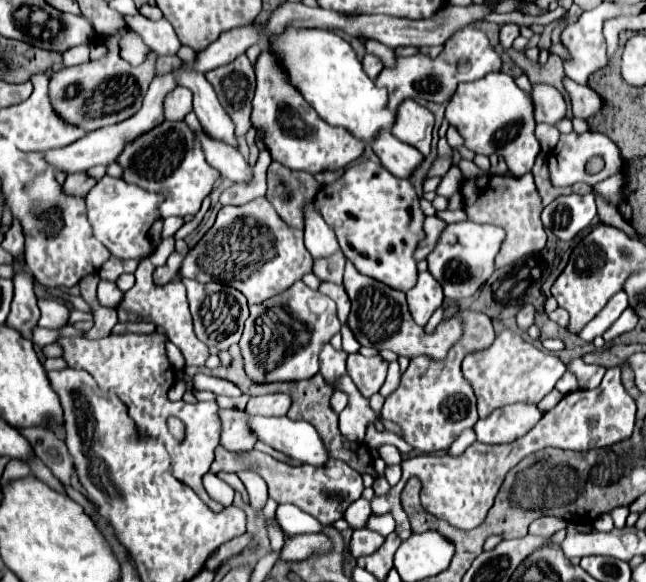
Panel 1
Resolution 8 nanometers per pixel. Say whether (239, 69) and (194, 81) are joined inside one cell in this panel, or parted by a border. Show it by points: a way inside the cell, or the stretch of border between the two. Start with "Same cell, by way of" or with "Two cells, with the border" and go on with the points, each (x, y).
Two cells, with the border (205, 74), (207, 81), (213, 86), (221, 105), (225, 108), (226, 114), (229, 114), (229, 117), (233, 120), (234, 132), (238, 138)

